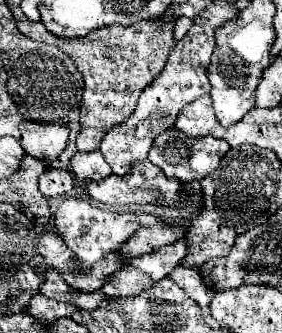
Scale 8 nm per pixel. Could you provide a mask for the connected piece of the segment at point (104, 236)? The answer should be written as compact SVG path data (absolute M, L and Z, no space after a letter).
M64 196L60 198L58 204L58 212L54 214L54 224L58 234L64 238L66 246L78 256L78 260L82 264L94 264L98 260L102 260L106 254L120 250L120 246L140 228L140 226L150 226L156 222L164 222L156 216L150 214L136 214L136 212L124 212L124 214L116 214L110 210L100 210L90 206L88 200L80 200L80 198L70 198Z

